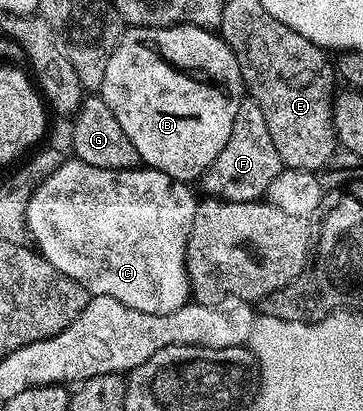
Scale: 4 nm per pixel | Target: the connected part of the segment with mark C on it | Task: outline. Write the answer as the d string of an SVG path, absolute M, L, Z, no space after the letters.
M66 159L53 173L40 182L28 195L29 202L23 205L25 210L25 229L38 253L55 267L55 271L63 271L71 279L75 279L90 294L98 297L119 299L127 307L137 309L140 313L156 315L156 313L173 313L185 305L189 297L189 273L185 270L185 252L191 249L193 220L197 214L198 198L193 198L191 190L185 186L184 180L167 175L158 169L138 167L135 169L104 169L88 165L76 159Z

